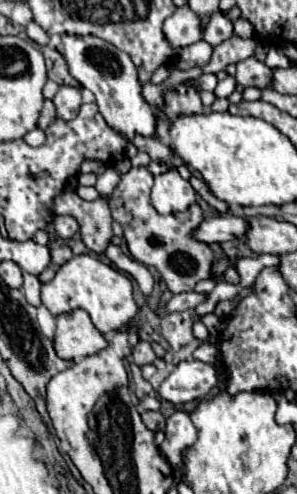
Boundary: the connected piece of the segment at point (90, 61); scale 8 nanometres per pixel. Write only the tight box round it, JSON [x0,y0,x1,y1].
[62,34,156,140]

